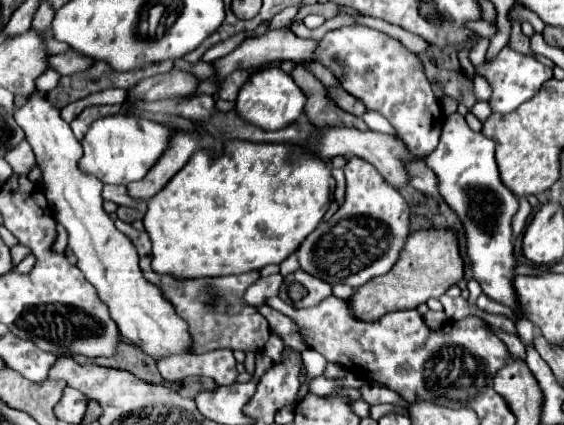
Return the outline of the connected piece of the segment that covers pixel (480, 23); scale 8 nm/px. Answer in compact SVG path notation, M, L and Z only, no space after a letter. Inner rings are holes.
M484 20L471 21L467 23L467 26L480 37L487 37L491 39L498 31L497 24Z

